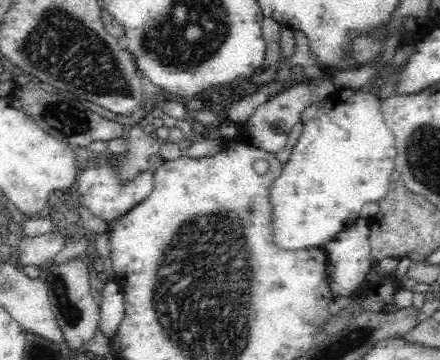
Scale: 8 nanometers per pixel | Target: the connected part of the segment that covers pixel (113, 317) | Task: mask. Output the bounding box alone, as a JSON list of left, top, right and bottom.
[98,281,125,338]

